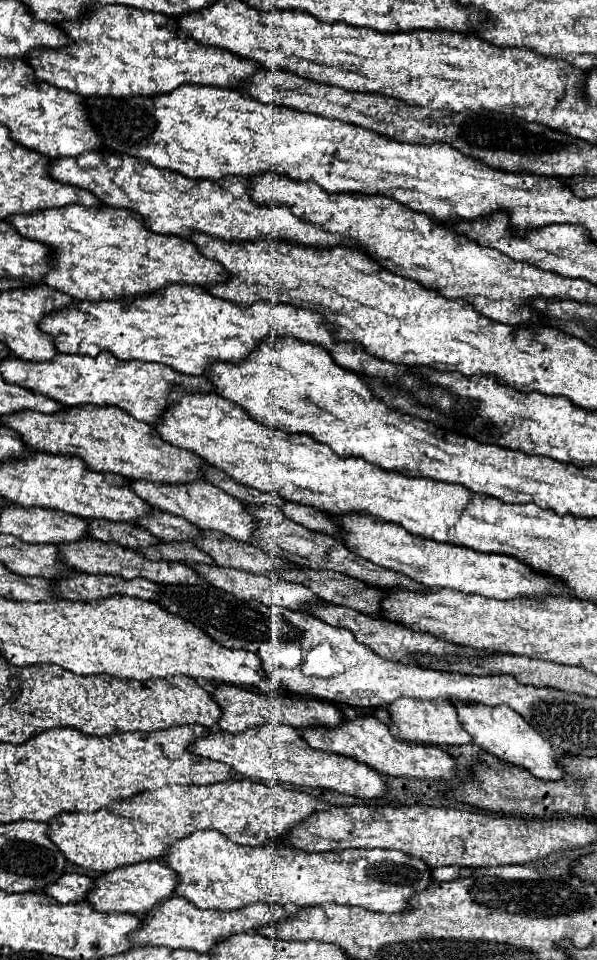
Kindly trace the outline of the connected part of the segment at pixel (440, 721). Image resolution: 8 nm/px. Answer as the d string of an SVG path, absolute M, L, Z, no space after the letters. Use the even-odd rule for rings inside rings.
M396 700L388 706L392 722L400 728L400 736L406 742L426 744L426 746L460 746L472 744L472 736L462 728L456 708L446 700Z

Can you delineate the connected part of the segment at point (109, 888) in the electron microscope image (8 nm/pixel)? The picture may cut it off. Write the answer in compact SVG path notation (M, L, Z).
M140 862L134 866L122 866L112 872L106 872L96 878L96 888L88 894L88 902L102 912L118 912L144 916L154 906L162 904L166 898L172 898L176 894L178 886L178 874L168 868L164 862Z

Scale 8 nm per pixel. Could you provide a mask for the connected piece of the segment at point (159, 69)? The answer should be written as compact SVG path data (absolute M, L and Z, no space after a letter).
M96 6L86 18L80 22L66 22L60 26L74 44L68 48L56 50L36 50L26 58L36 72L38 80L48 80L50 84L70 90L80 96L112 96L112 98L154 98L160 94L168 94L182 84L200 84L200 86L222 86L222 88L238 88L250 72L258 72L258 64L254 60L242 60L232 52L202 46L194 38L178 36L178 22L166 14L154 14L148 10L134 10L132 6Z

